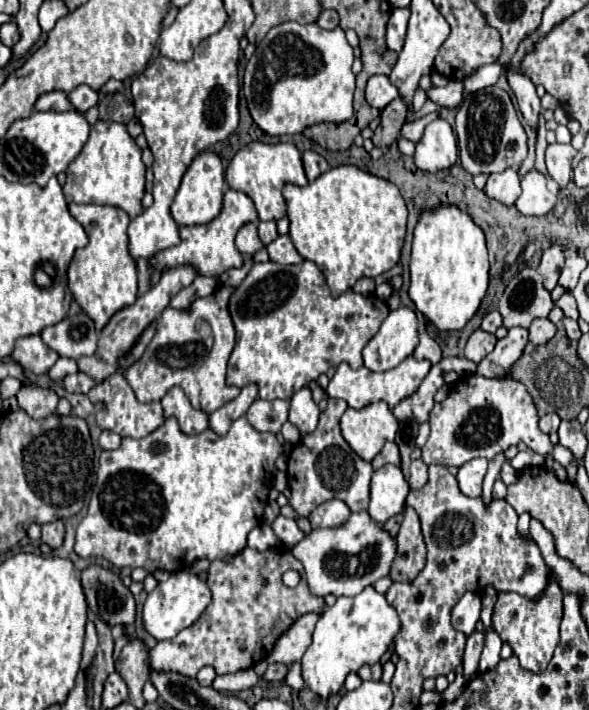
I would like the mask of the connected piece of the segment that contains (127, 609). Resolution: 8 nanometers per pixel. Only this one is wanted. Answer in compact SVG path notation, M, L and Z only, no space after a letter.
M90 565L80 571L80 581L88 607L102 617L110 627L120 625L128 629L136 619L134 597L128 587L124 587L120 575L100 565Z

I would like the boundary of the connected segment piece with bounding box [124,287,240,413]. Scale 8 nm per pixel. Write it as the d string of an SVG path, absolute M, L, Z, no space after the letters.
M218 287L210 297L196 299L186 311L176 311L172 307L164 309L144 355L124 371L138 401L160 401L170 387L178 385L184 389L194 409L214 413L240 393L238 387L228 387L224 383L226 363L234 347L234 329L228 315L230 295L232 287Z

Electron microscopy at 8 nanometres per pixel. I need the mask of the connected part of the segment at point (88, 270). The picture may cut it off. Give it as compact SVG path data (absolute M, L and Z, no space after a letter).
M68 203L70 215L86 229L88 233L88 245L82 249L76 249L70 267L68 267L68 287L78 301L78 305L88 313L88 317L94 321L96 331L104 329L108 323L108 317L112 313L132 305L136 301L136 263L128 251L128 223L130 217L120 207L104 207L104 205L78 205Z

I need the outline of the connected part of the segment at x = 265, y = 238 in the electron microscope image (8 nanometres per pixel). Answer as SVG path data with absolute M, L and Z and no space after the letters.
M268 221L268 223L258 223L258 235L260 235L260 241L264 243L264 245L268 245L268 243L272 243L276 237L278 237L278 233L276 233L276 223L274 221Z

